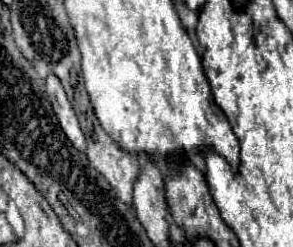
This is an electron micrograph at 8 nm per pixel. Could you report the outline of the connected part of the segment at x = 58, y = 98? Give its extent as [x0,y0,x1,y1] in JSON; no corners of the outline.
[45,74,87,150]

